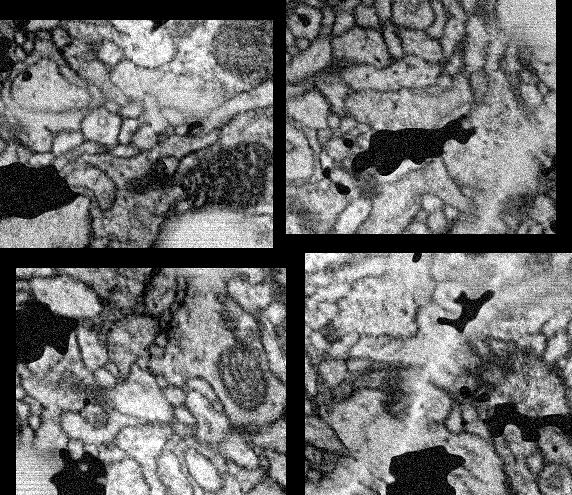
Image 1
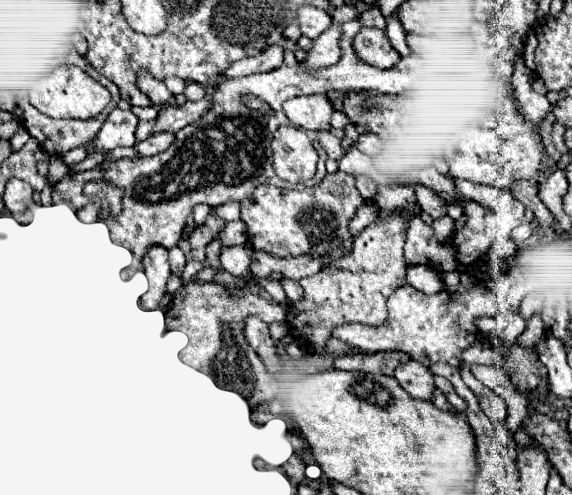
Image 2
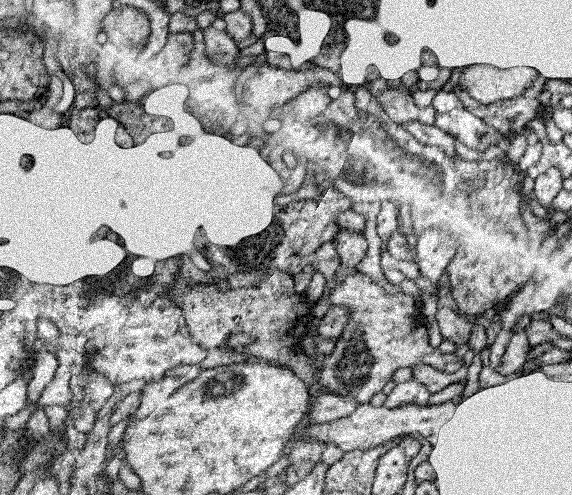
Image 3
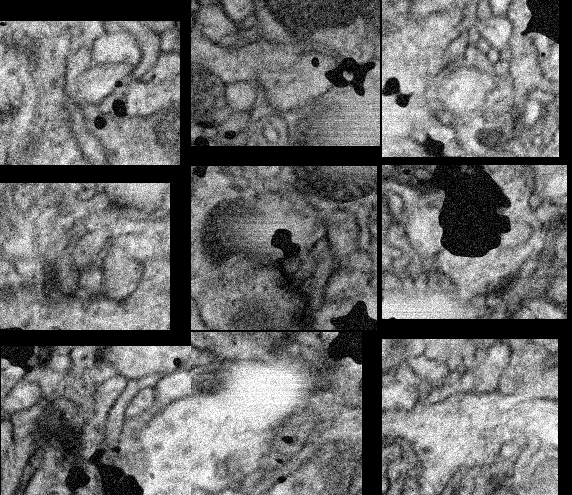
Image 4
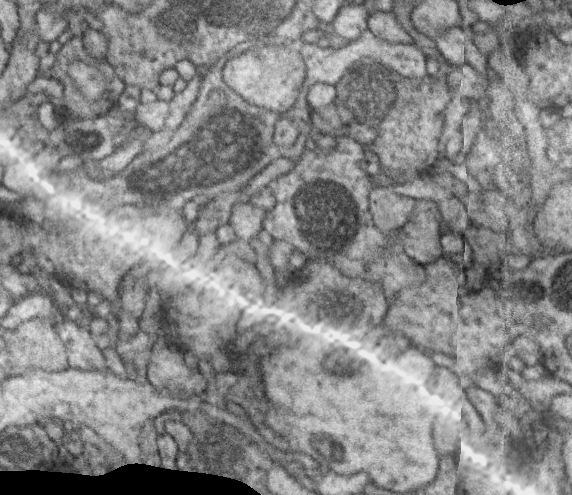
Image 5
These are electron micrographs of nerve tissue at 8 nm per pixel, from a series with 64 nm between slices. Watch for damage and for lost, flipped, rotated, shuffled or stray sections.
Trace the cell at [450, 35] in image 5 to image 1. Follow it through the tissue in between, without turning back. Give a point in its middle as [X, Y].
[416, 43]

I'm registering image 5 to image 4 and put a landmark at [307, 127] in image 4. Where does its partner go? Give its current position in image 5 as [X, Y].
[254, 128]

